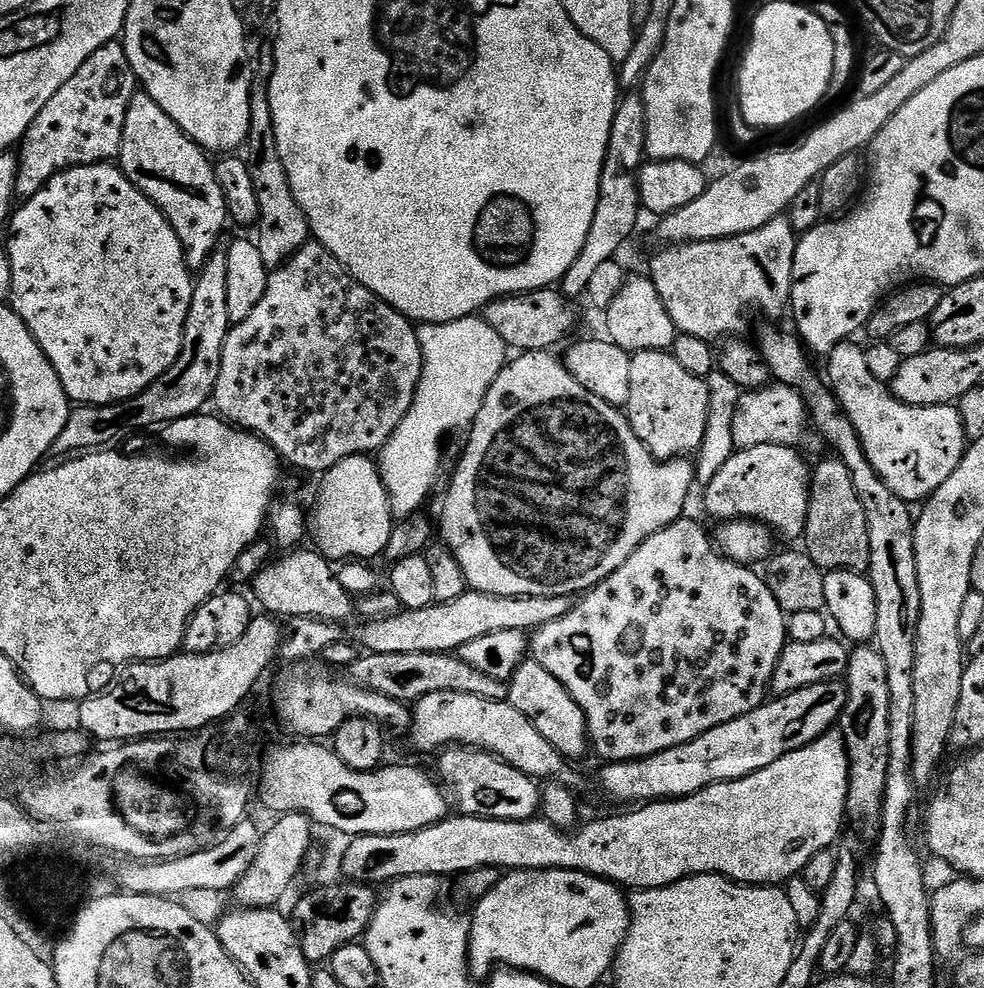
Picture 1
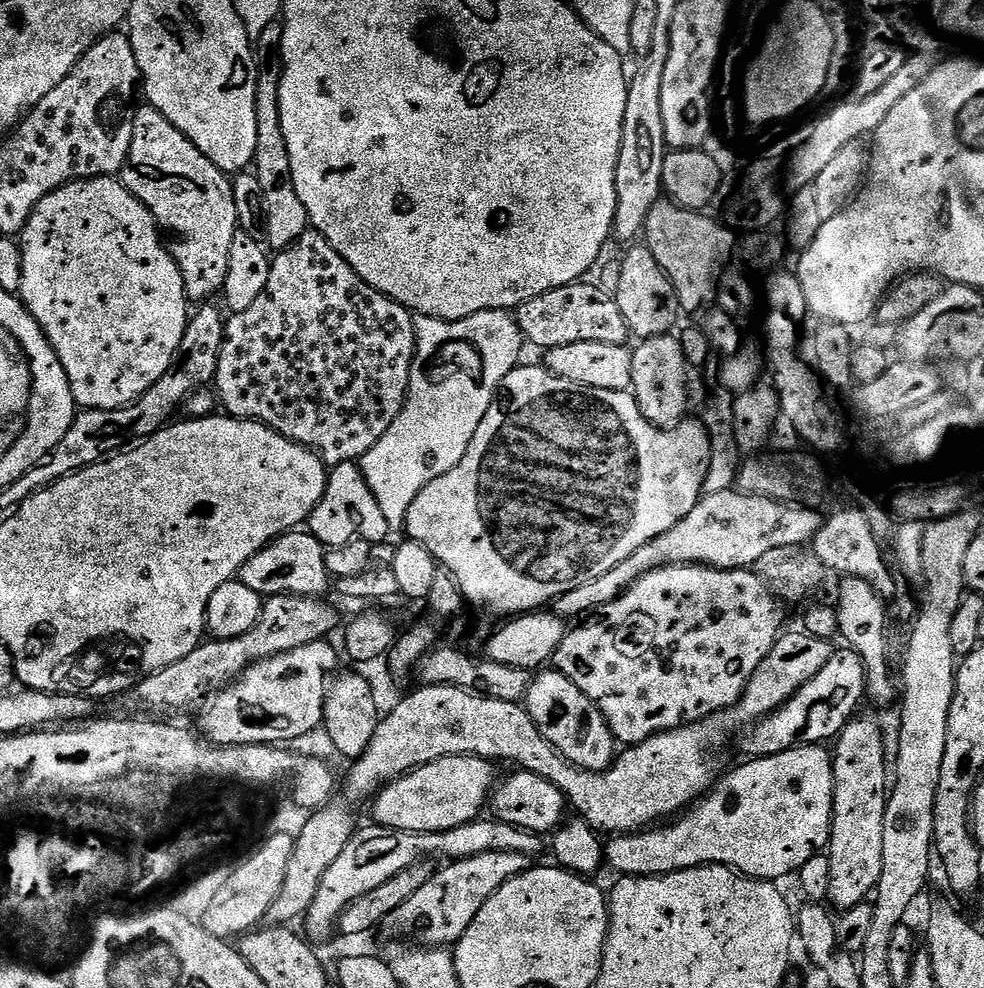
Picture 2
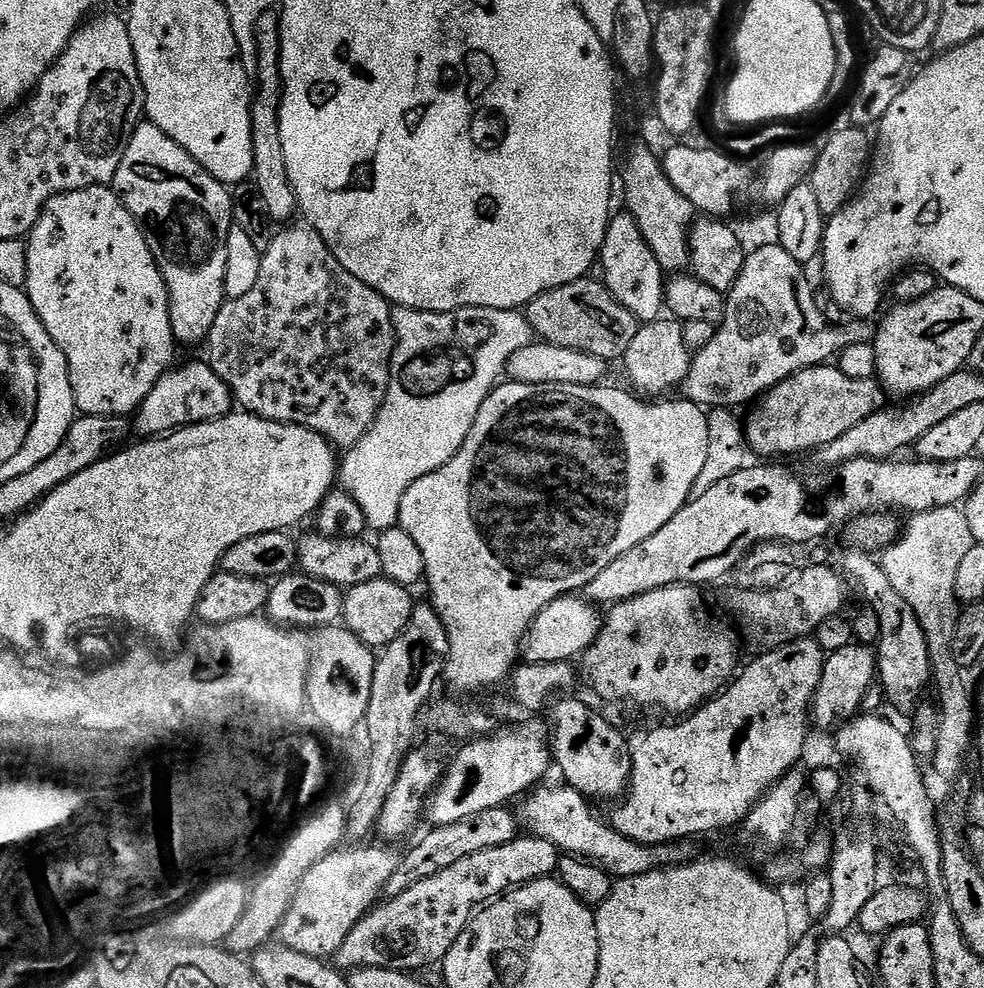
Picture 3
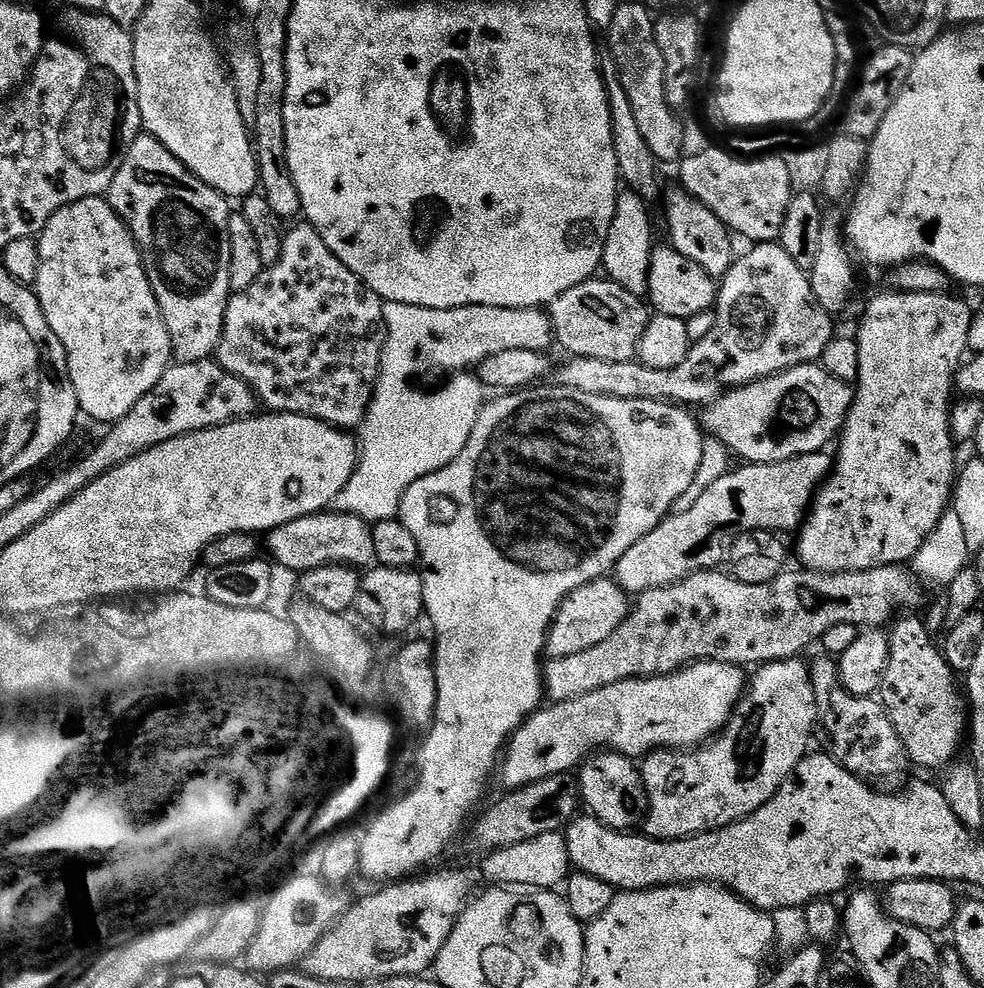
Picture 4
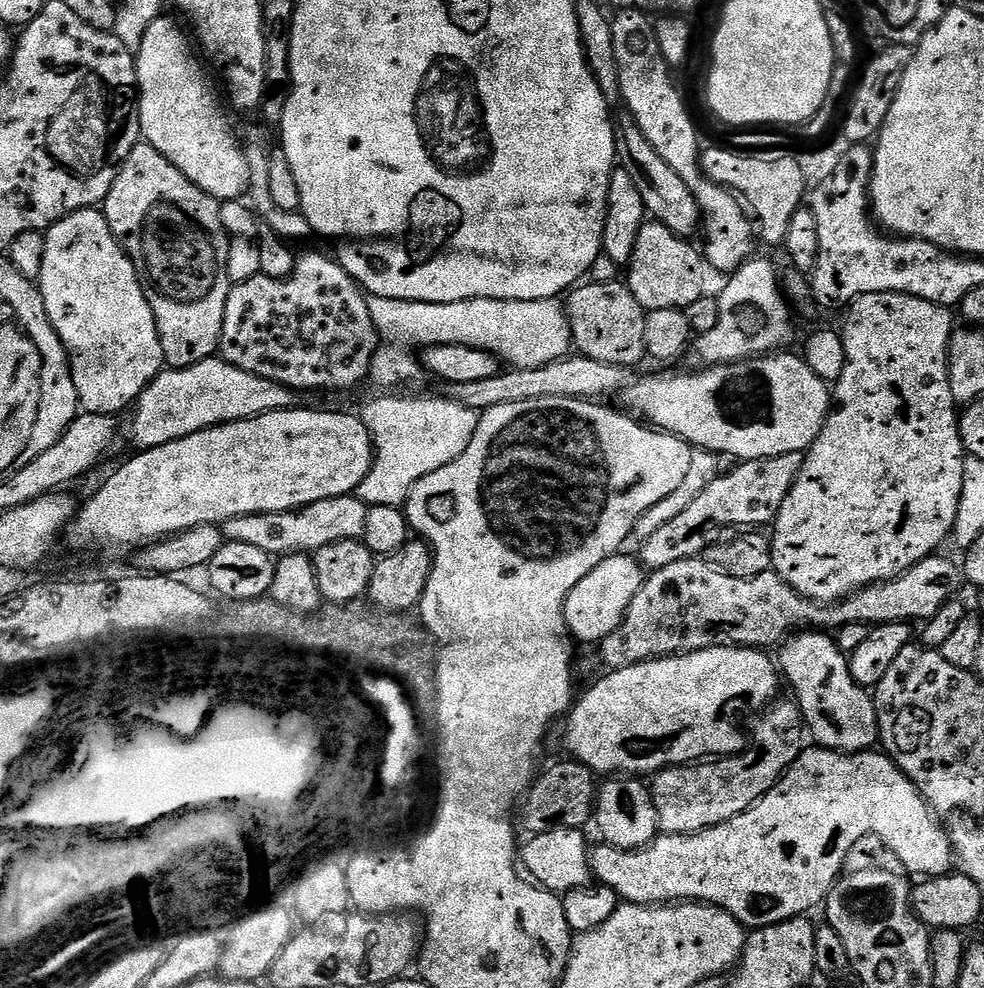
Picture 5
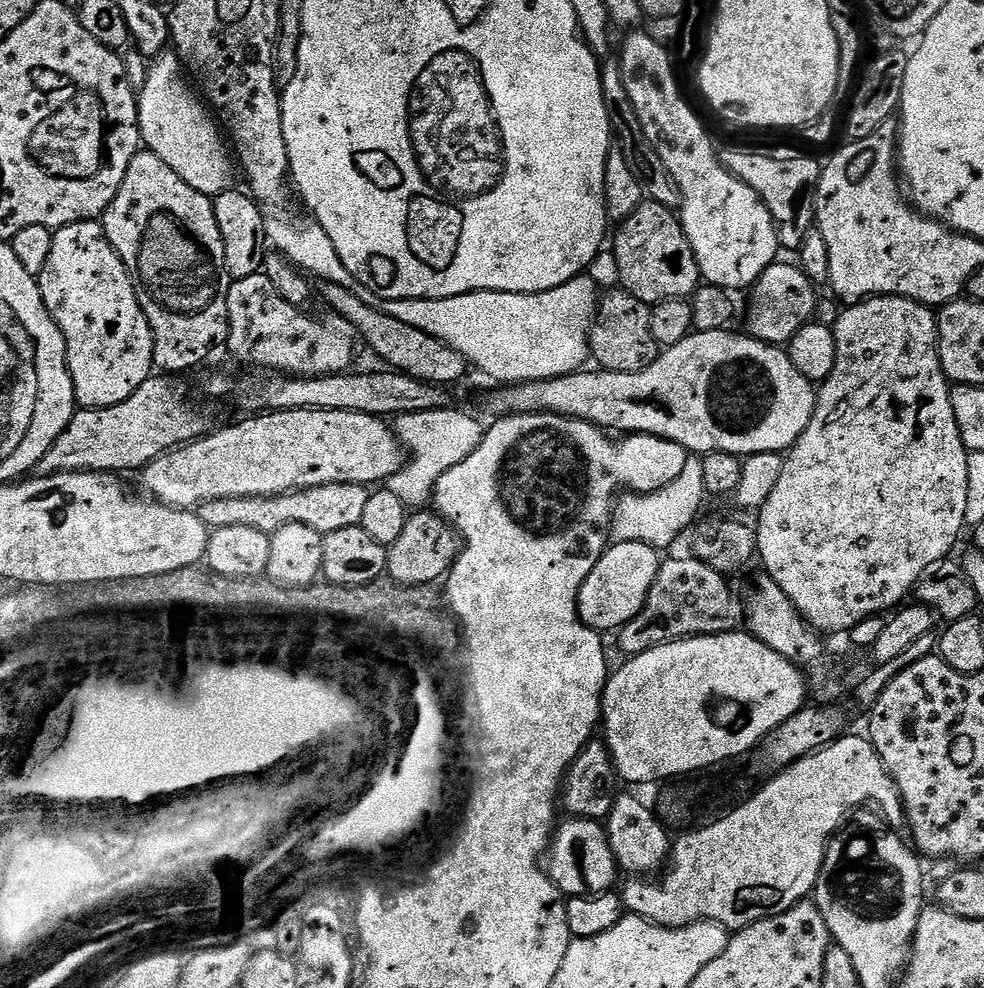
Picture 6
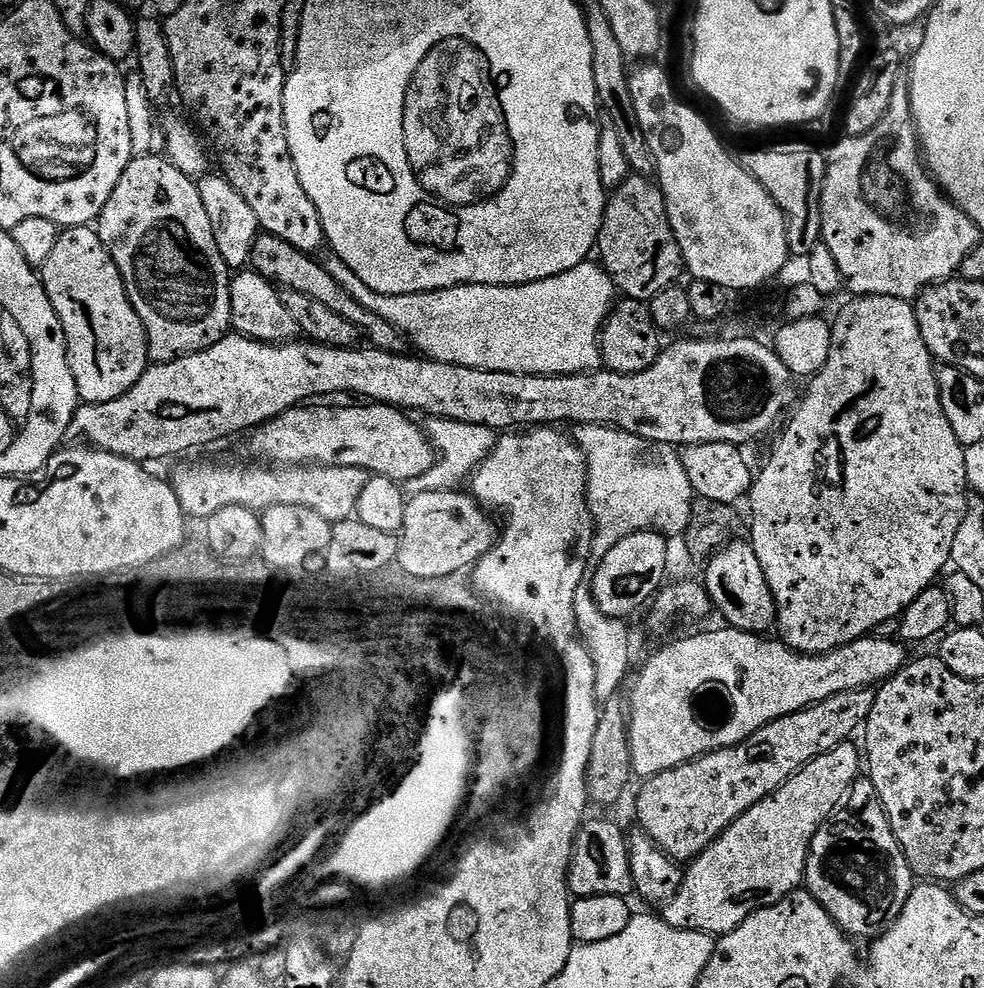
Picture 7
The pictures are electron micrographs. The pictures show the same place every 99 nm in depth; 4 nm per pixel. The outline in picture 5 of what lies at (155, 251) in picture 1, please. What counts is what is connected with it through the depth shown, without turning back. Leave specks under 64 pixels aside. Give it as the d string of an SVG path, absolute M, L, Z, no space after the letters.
M81 208L78 212L68 213L67 216L63 216L58 223L53 224L51 228L44 232L44 241L46 242L46 254L42 254L42 274L38 281L38 287L44 299L46 314L68 351L68 361L72 367L72 377L74 378L74 390L78 390L80 407L84 412L93 412L103 416L116 416L120 414L123 408L131 409L135 405L136 399L144 393L150 381L159 376L165 367L162 342L158 334L154 310L150 310L150 302L146 302L146 294L142 290L138 274L134 270L130 258L125 254L122 245L114 238L103 211L96 208Z

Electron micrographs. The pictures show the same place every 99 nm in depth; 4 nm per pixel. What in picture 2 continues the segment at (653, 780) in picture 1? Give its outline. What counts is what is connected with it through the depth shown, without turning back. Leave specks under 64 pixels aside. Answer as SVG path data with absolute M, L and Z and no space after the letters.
M851 650L843 651L833 651L830 662L826 662L826 666L822 666L822 670L818 670L818 674L810 678L810 682L803 684L772 715L756 721L739 737L740 748L745 752L745 757L773 756L802 744L823 745L825 742L835 741L848 721L857 715L856 707L860 700L862 704L866 696L862 658L858 658L858 654Z

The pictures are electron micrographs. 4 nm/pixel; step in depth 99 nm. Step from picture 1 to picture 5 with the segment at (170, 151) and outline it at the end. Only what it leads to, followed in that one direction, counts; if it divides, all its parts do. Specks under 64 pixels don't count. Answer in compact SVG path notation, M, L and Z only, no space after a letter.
M143 142L136 144L134 150L130 150L126 162L120 167L114 186L110 186L110 194L106 194L102 205L106 222L110 226L114 238L122 245L125 254L130 258L130 262L140 279L142 290L146 294L146 302L150 302L150 310L154 310L154 318L162 342L162 354L168 368L189 368L203 360L213 359L220 350L222 322L226 318L226 298L230 287L228 278L228 235L222 226L220 206L221 201L215 200L210 194L206 194L202 190L198 190L198 186L194 186L194 182L190 182L190 178L186 178L186 174L182 174L182 170L178 170L169 160L162 158L162 154L158 154L158 150L154 150L154 146Z

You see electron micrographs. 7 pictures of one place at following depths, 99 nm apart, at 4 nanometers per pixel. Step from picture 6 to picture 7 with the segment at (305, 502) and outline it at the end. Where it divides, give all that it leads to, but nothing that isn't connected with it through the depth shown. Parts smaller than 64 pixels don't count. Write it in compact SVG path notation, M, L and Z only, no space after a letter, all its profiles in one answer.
M204 460L201 464L192 464L187 468L180 464L170 475L170 483L178 502L182 506L185 517L192 516L199 522L207 521L209 516L218 514L218 510L226 510L226 506L242 506L257 514L264 513L270 507L302 506L309 507L331 525L350 520L355 517L356 503L362 494L369 478L369 472L361 468L321 468L319 466L265 466L260 462L252 462L247 468L244 464L211 464Z

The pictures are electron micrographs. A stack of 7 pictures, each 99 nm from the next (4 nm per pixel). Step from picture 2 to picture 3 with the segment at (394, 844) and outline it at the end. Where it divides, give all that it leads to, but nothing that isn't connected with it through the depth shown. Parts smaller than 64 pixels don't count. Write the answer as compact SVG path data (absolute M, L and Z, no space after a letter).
M357 843L334 851L306 874L278 933L279 943L283 947L315 960L327 961L335 957L358 921L371 912L384 896L390 874L398 870L401 853L387 852L383 843L372 843Z

